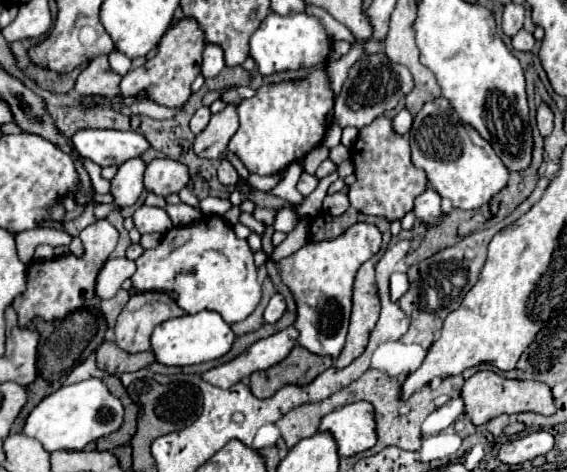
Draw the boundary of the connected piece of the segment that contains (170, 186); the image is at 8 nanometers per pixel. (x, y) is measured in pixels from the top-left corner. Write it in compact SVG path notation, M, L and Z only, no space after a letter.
M157 158L147 164L145 188L157 196L169 196L179 192L189 182L189 170L185 164L171 158Z

